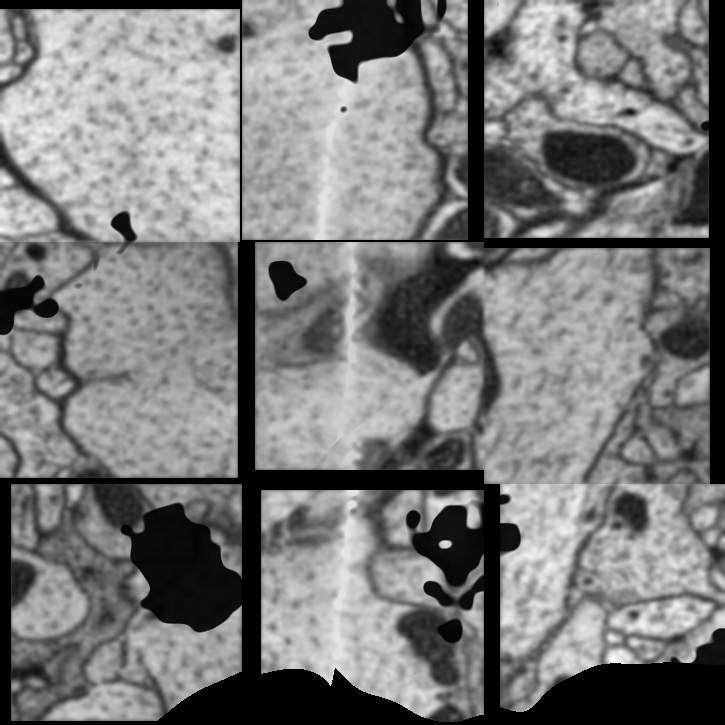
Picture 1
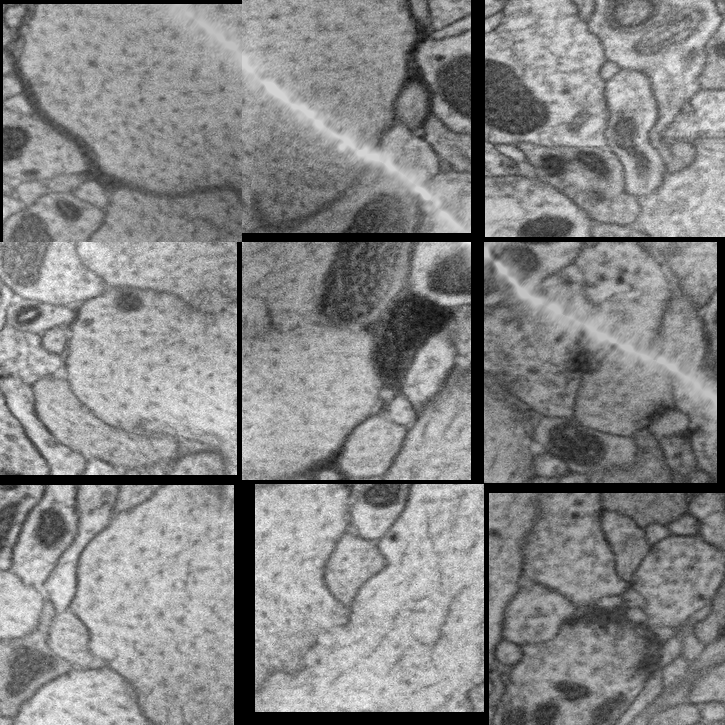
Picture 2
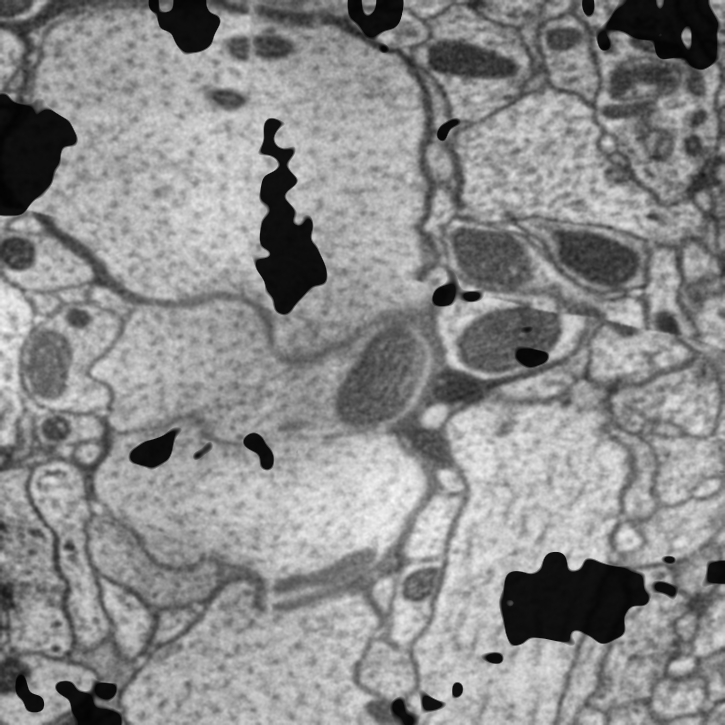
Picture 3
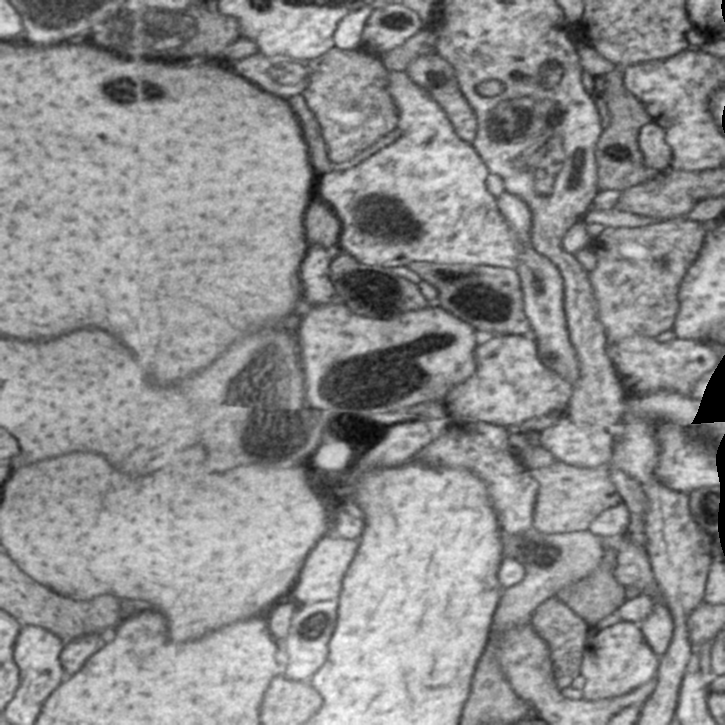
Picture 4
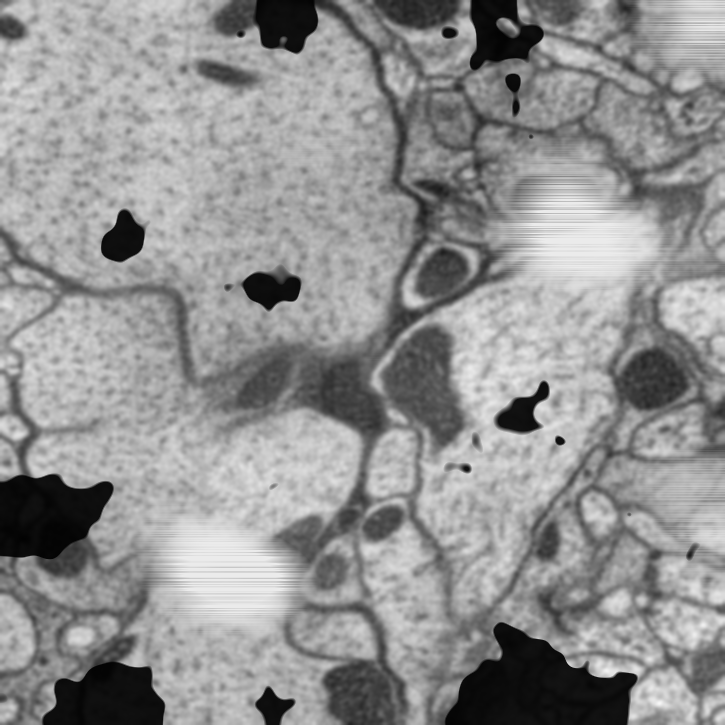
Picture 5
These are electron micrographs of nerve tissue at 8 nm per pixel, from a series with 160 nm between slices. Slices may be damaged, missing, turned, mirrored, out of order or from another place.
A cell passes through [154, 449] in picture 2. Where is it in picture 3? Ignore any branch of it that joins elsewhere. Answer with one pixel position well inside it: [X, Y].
[113, 552]

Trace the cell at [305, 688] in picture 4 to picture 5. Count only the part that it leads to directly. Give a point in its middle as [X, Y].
[351, 635]

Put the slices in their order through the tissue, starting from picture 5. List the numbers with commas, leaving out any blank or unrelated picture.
5, 1, 3, 4, 2

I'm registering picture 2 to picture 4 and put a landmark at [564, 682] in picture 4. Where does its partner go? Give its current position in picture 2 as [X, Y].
[623, 594]

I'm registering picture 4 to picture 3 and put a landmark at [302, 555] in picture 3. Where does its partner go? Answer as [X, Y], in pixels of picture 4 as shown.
[204, 597]

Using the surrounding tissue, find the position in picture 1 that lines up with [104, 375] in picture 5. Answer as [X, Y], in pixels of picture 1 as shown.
[145, 334]

